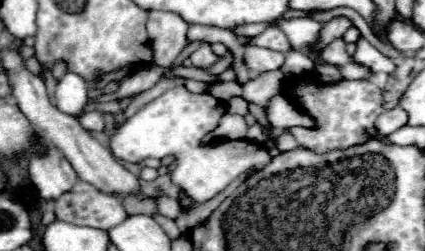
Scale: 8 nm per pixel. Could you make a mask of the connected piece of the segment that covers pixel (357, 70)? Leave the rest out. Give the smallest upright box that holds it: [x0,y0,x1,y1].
[335,58,373,80]

